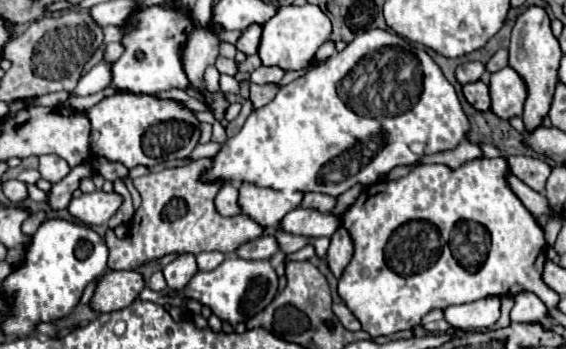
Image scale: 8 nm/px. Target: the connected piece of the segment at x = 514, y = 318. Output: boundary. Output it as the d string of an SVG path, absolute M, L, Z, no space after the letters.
M520 293L514 297L514 307L510 311L510 321L518 323L518 321L540 321L546 323L550 319L550 311L544 305L542 299L538 299L534 293Z

